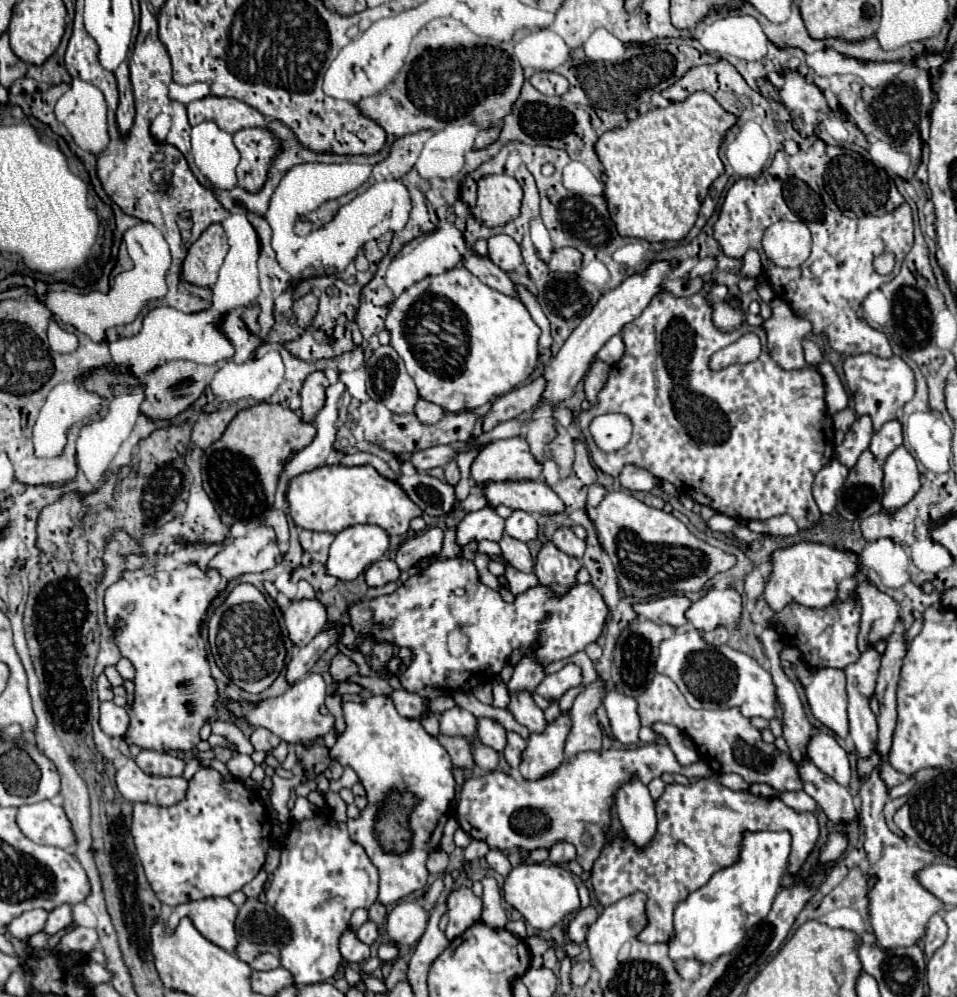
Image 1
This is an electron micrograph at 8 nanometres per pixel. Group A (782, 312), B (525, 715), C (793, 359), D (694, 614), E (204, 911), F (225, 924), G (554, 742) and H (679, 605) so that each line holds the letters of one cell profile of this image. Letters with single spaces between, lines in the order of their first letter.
A C
B
D
E F
G
H

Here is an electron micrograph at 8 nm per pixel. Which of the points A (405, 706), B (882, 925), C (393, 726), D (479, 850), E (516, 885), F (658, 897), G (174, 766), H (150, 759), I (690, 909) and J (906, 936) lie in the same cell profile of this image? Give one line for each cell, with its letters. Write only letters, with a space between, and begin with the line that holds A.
A
B J
C
D
E
F
G H
I

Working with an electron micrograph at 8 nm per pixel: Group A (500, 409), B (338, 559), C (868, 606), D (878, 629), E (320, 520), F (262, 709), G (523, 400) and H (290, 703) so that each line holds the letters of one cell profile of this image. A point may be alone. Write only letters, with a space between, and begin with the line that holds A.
A G
B
C D
E
F H

